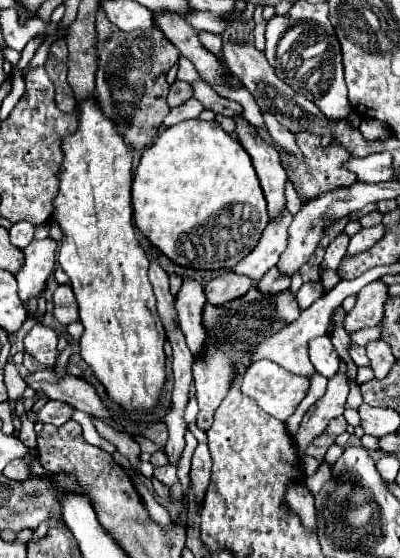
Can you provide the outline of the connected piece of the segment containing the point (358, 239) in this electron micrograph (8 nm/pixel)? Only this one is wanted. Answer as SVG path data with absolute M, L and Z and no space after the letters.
M383 224L379 226L371 226L371 228L361 228L361 232L357 232L355 236L351 236L349 248L347 248L347 256L355 256L357 252L363 252L367 248L371 248L375 242L379 242L379 238L383 236Z

